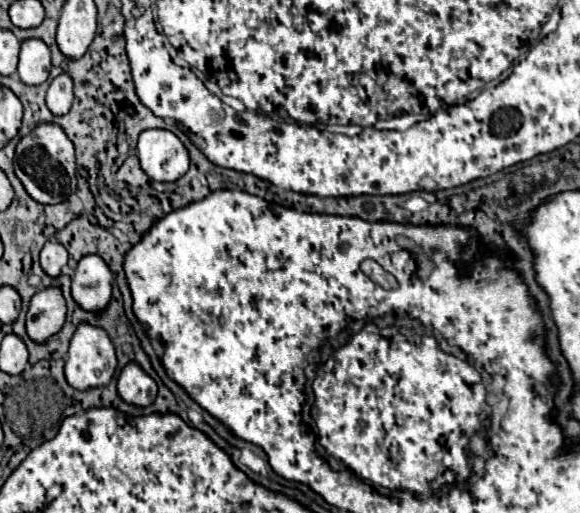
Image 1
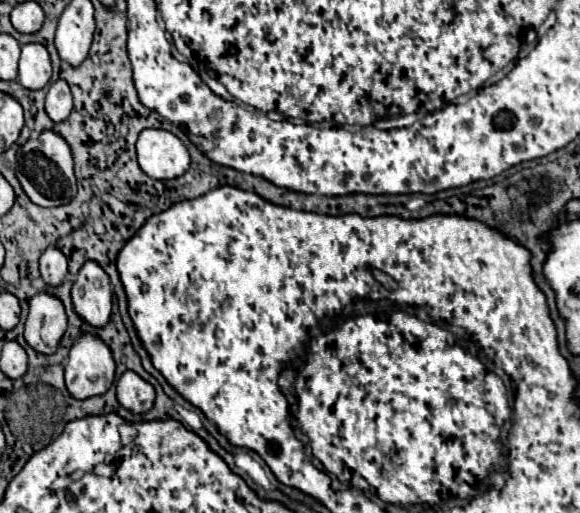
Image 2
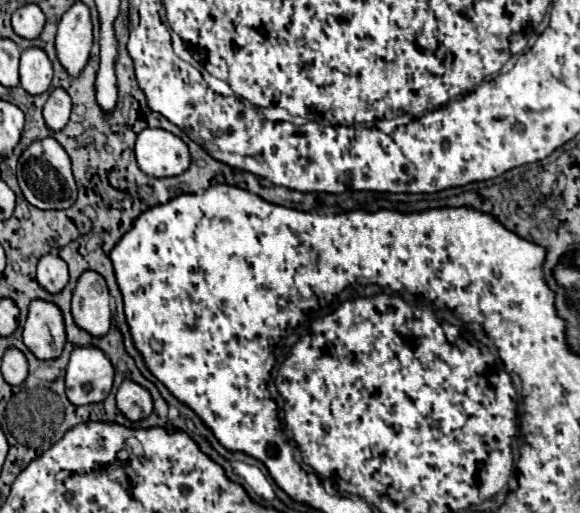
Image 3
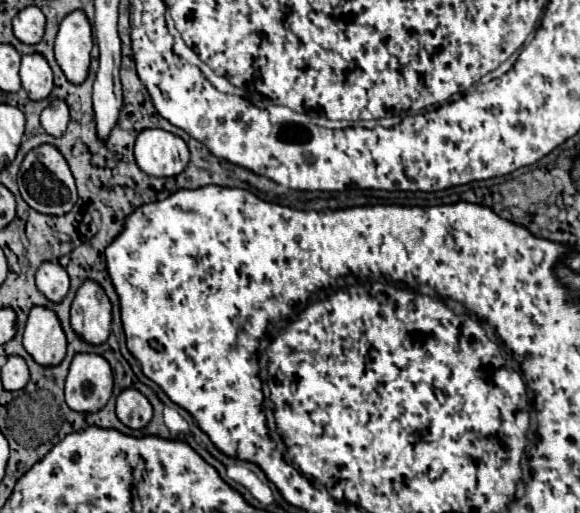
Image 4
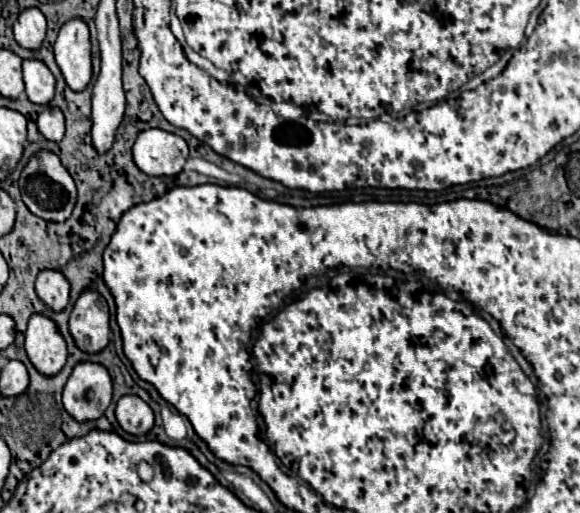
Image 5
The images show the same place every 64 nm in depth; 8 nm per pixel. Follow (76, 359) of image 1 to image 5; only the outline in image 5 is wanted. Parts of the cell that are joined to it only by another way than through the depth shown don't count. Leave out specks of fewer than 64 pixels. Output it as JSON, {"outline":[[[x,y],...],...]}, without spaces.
{"outline":[[[82,362],[72,370],[62,404],[76,422],[98,420],[112,402],[112,380],[104,366]]]}

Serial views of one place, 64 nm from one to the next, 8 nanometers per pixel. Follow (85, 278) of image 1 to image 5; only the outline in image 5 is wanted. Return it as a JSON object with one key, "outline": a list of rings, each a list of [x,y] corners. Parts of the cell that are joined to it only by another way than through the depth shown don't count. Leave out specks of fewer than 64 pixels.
{"outline":[[[88,290],[76,300],[70,314],[70,334],[86,354],[98,354],[108,346],[110,314],[100,294]]]}

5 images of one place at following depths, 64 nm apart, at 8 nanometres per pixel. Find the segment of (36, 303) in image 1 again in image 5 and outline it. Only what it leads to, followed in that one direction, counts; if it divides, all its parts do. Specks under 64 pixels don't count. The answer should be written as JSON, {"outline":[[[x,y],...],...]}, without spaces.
{"outline":[[[34,314],[26,330],[26,354],[42,376],[58,376],[66,364],[66,342],[46,316]]]}

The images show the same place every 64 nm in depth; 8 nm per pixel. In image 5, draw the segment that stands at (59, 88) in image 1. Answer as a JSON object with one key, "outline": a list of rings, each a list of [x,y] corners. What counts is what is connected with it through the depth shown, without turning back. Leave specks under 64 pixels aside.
{"outline":[[[46,108],[38,116],[38,132],[50,140],[50,142],[60,142],[64,138],[64,116],[60,108]]]}

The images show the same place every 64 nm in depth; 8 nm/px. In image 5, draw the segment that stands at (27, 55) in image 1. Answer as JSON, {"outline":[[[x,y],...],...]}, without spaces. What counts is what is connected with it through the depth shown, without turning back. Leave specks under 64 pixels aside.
{"outline":[[[24,60],[22,64],[26,96],[32,104],[46,106],[54,98],[54,76],[40,60]]]}

